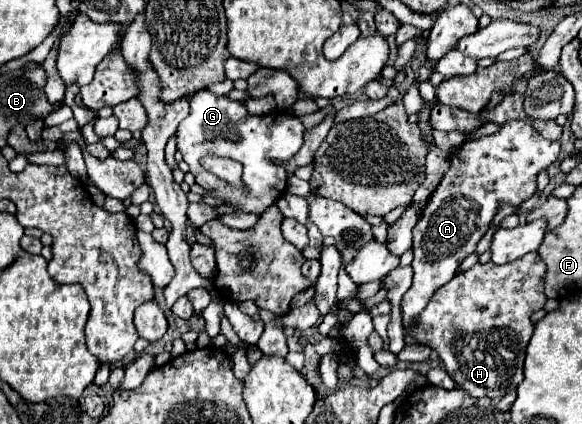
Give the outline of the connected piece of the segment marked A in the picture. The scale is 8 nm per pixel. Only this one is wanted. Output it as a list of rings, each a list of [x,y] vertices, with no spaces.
[[[525,120],[505,122],[497,134],[469,140],[455,150],[449,170],[445,172],[441,184],[435,188],[435,192],[431,194],[431,198],[427,202],[427,212],[423,212],[423,216],[419,218],[419,224],[415,224],[415,228],[413,228],[415,258],[413,258],[411,266],[413,266],[415,276],[413,276],[411,288],[405,292],[405,296],[401,300],[401,312],[403,312],[405,326],[413,324],[413,316],[417,316],[427,306],[433,292],[437,288],[441,288],[443,284],[447,284],[457,274],[457,268],[463,262],[463,258],[467,258],[471,252],[475,252],[477,242],[489,230],[489,224],[495,218],[499,206],[501,204],[519,206],[523,200],[537,194],[535,178],[537,178],[539,170],[549,168],[557,160],[557,156],[559,156],[559,142],[543,138]]]

